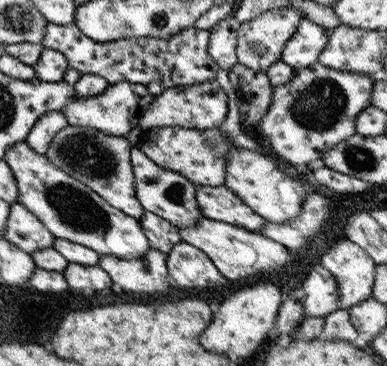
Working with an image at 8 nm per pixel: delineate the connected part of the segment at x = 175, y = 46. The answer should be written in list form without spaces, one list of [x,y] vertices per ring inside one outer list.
[[[47,22],[40,45],[53,49],[65,56],[69,68],[80,74],[102,77],[107,84],[129,82],[147,86],[159,81],[163,88],[181,85],[195,85],[215,78],[219,68],[207,53],[208,31],[197,29],[194,25],[180,30],[168,39],[159,37],[123,38],[97,43],[85,37],[75,24],[55,25]]]

